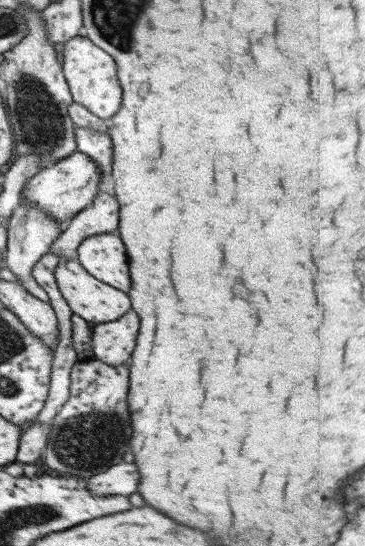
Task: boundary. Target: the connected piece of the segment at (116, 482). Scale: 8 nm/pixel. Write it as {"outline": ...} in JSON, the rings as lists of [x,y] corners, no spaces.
{"outline":[[[123,461],[108,468],[106,472],[95,474],[87,479],[87,487],[93,495],[103,497],[108,495],[129,496],[138,490],[140,472],[136,463]]]}

